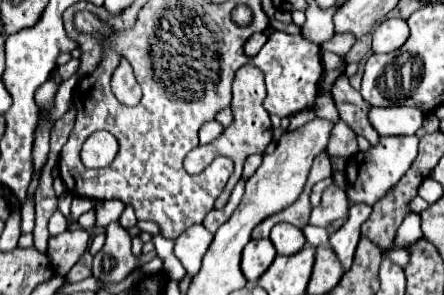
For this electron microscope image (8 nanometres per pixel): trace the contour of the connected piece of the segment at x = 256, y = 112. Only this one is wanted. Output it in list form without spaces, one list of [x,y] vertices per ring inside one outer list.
[[[244,65],[236,71],[234,75],[234,83],[232,83],[232,113],[234,113],[234,123],[224,129],[224,133],[208,143],[208,145],[198,145],[196,149],[192,149],[186,159],[184,159],[184,167],[189,174],[199,174],[201,173],[218,155],[224,155],[224,157],[230,157],[234,161],[234,173],[232,177],[228,179],[228,187],[224,187],[224,193],[216,199],[216,209],[222,209],[228,199],[230,199],[230,193],[236,185],[236,181],[242,177],[242,167],[244,167],[244,161],[248,155],[252,153],[260,153],[264,151],[270,141],[272,141],[272,125],[270,125],[270,115],[266,113],[266,109],[262,107],[262,101],[266,97],[266,89],[264,89],[264,75],[258,67],[254,65]]]

